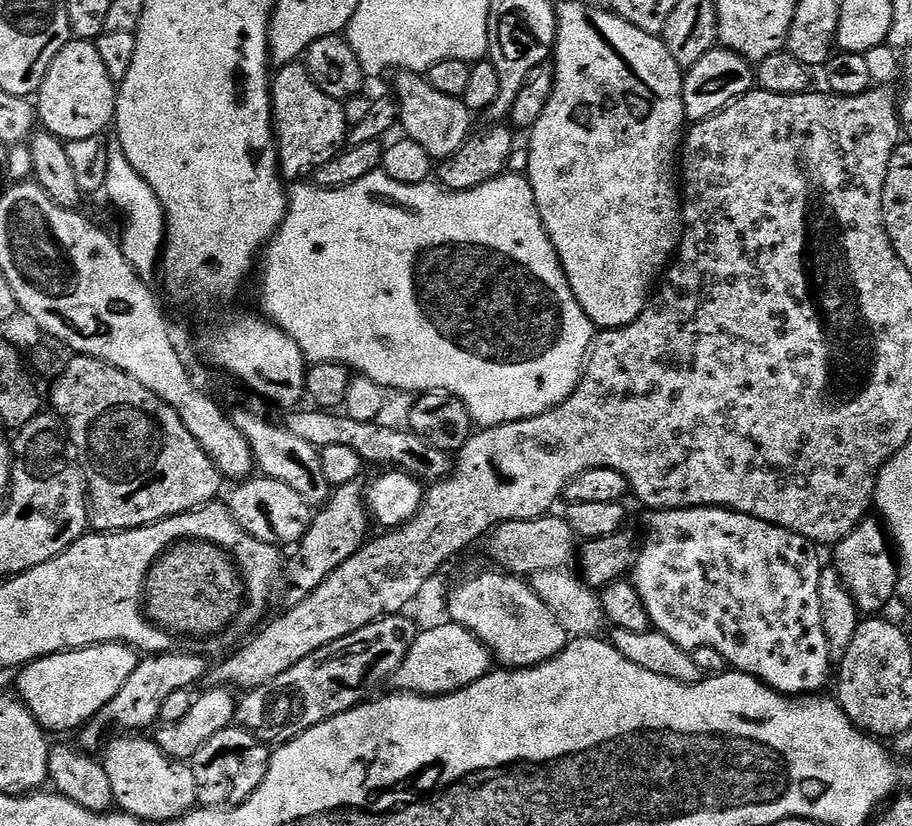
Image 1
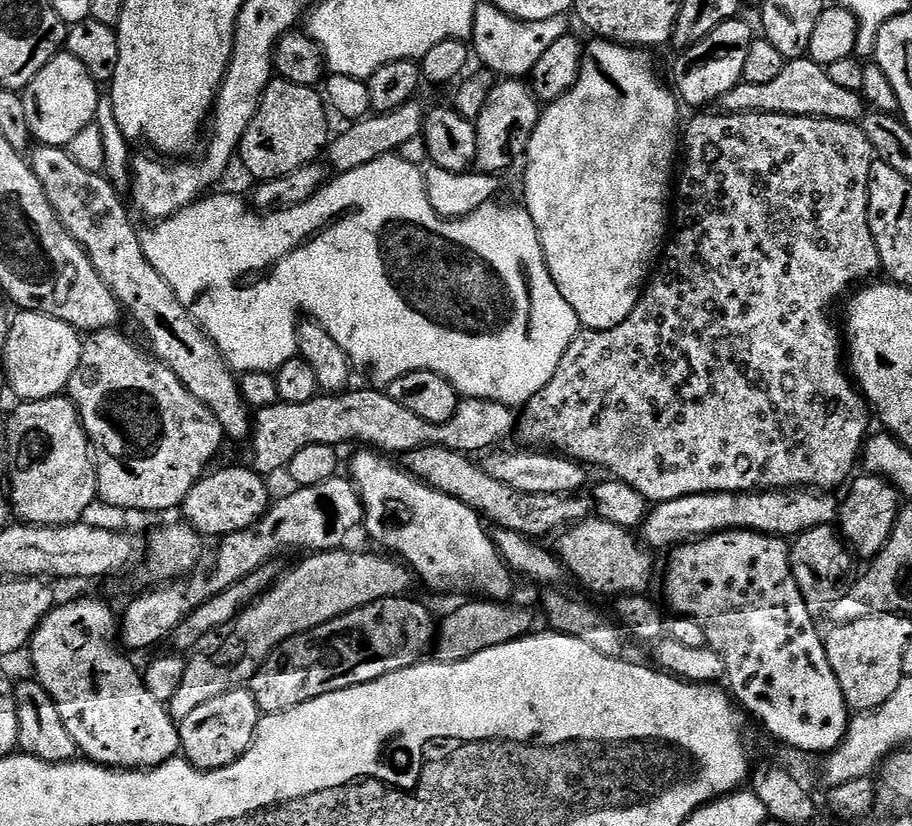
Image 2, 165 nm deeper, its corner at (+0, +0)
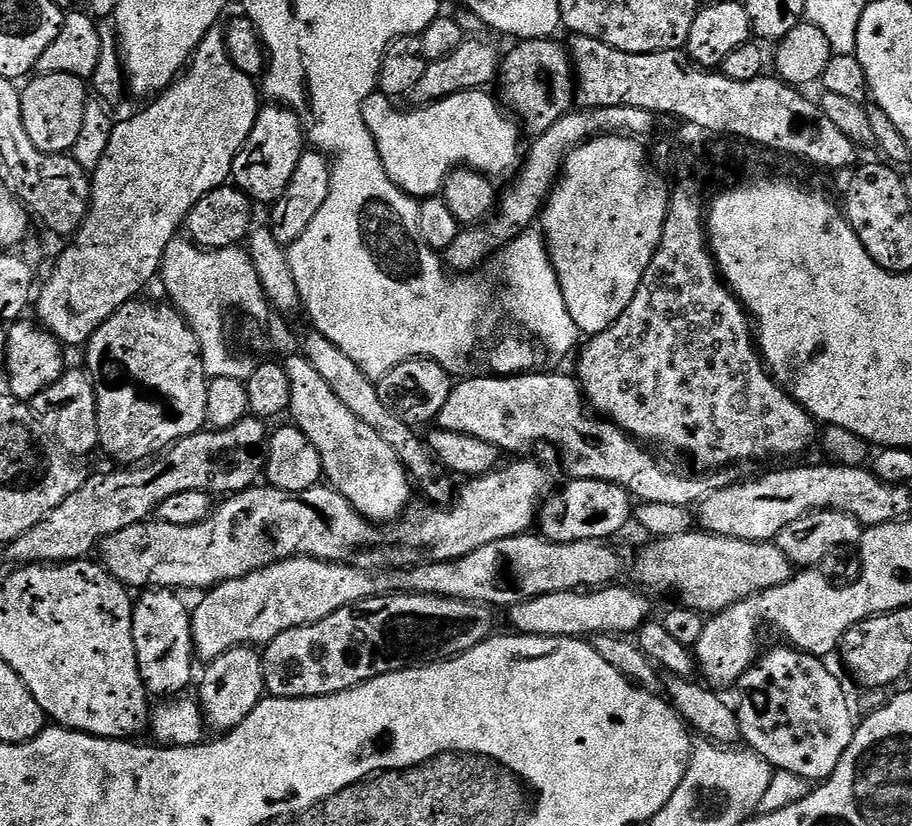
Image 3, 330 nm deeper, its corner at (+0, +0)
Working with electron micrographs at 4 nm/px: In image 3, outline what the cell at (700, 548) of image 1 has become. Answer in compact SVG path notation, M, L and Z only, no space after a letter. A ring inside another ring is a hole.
M791 646L783 647L784 648L772 648L768 653L765 651L763 655L757 659L756 663L752 665L749 672L740 679L738 692L741 692L741 694L744 695L744 701L741 702L740 708L738 704L738 707L735 709L736 717L740 723L740 734L743 743L747 745L751 751L757 752L762 758L766 758L766 762L770 762L773 769L789 772L790 774L798 774L809 782L823 782L830 778L830 774L834 774L838 762L842 762L842 754L846 754L846 746L850 746L850 742L852 741L852 733L854 731L852 708L848 705L848 696L844 693L844 688L840 685L839 678L824 665L827 663L825 663L821 657L799 652L799 650Z

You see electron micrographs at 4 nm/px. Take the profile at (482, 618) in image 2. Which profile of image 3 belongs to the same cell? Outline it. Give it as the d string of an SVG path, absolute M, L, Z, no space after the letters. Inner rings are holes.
M605 586L599 590L555 592L535 596L511 605L507 609L508 620L521 636L595 638L605 634L639 633L641 626L647 624L653 615L652 604L647 600L649 597L635 587L632 587L633 589L616 587Z

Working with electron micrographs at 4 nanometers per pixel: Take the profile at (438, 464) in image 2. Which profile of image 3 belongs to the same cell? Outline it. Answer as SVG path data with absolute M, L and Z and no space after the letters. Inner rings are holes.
M571 479L567 483L564 489L546 496L541 505L538 528L544 539L556 544L596 540L606 542L622 531L628 522L631 523L634 498L624 487L600 479Z

